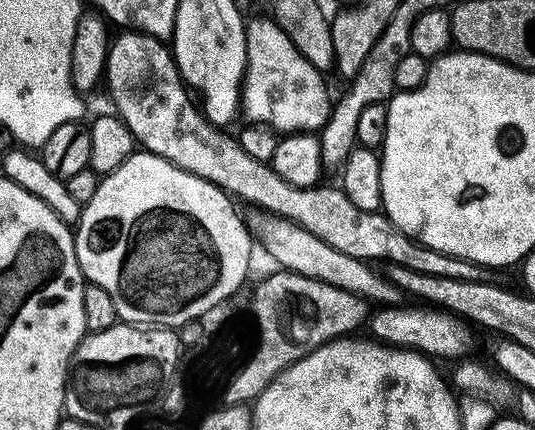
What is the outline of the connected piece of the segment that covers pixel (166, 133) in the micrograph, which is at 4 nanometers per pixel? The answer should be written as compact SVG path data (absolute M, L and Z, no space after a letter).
M126 30L121 33L122 37L115 39L110 45L110 60L106 63L105 83L110 83L110 96L114 99L117 115L132 130L135 141L145 151L154 156L162 156L165 160L171 160L178 168L190 172L193 176L201 176L203 180L218 185L223 192L239 201L247 200L250 204L256 204L263 213L282 217L300 225L308 234L328 242L336 250L348 254L357 260L375 262L374 260L387 260L387 265L398 265L408 270L419 272L422 275L435 276L442 279L477 280L485 281L488 276L487 269L481 268L467 260L461 260L455 256L449 256L443 252L433 252L425 248L413 236L405 236L402 231L391 222L389 216L382 212L365 212L356 206L352 206L352 198L342 191L341 187L326 188L293 188L280 174L276 174L273 167L262 164L256 158L248 158L244 154L241 143L234 140L225 131L219 130L206 119L205 115L190 101L191 89L187 88L183 80L178 63L174 61L173 51L163 41L155 36L145 36L143 32Z

